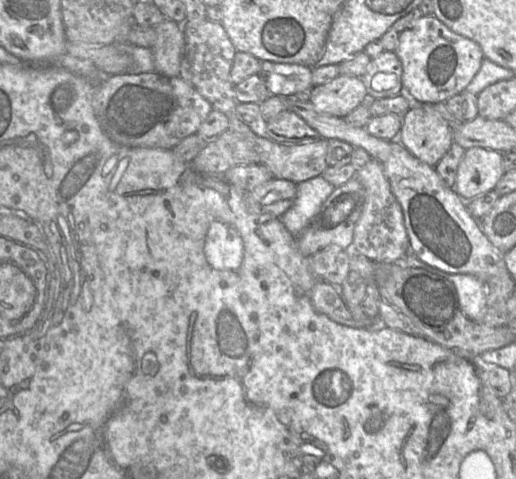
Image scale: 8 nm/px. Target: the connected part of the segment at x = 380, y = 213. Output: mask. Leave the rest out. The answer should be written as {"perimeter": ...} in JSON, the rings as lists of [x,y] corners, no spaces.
{"perimeter":[[[371,159],[358,168],[354,177],[364,188],[365,201],[354,228],[352,253],[363,255],[375,263],[395,263],[408,254],[409,241],[401,207],[391,190],[384,170],[377,160]]]}

